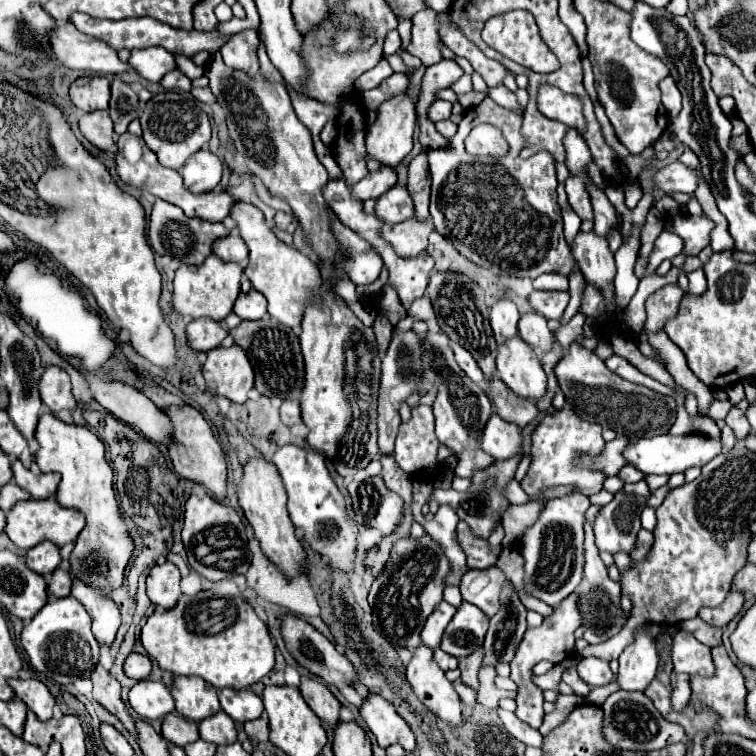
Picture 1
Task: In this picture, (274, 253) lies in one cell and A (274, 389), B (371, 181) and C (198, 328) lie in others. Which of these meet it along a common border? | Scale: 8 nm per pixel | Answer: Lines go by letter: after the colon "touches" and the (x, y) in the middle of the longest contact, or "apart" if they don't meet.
A: touches (278, 321)
B: apart
C: apart

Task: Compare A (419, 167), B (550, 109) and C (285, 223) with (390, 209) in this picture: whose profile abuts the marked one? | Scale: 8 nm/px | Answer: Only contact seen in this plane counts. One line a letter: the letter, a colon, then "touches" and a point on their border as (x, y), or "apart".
A: touches (411, 199)
B: apart
C: apart

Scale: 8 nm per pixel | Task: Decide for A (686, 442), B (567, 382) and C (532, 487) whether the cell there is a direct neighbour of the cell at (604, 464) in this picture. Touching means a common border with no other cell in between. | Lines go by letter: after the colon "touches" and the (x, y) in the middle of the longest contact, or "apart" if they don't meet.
A: touches (624, 455)
B: touches (626, 436)
C: touches (592, 457)

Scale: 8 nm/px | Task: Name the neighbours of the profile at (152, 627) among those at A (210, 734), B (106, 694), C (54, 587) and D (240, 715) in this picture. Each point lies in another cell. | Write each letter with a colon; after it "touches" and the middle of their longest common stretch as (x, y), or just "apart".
A: apart
B: apart
C: apart
D: touches (234, 688)

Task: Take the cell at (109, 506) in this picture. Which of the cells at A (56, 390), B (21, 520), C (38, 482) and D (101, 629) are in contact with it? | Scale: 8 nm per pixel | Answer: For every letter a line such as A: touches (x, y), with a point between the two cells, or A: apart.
A: touches (50, 411)
B: touches (77, 509)
C: touches (59, 480)
D: touches (91, 584)

